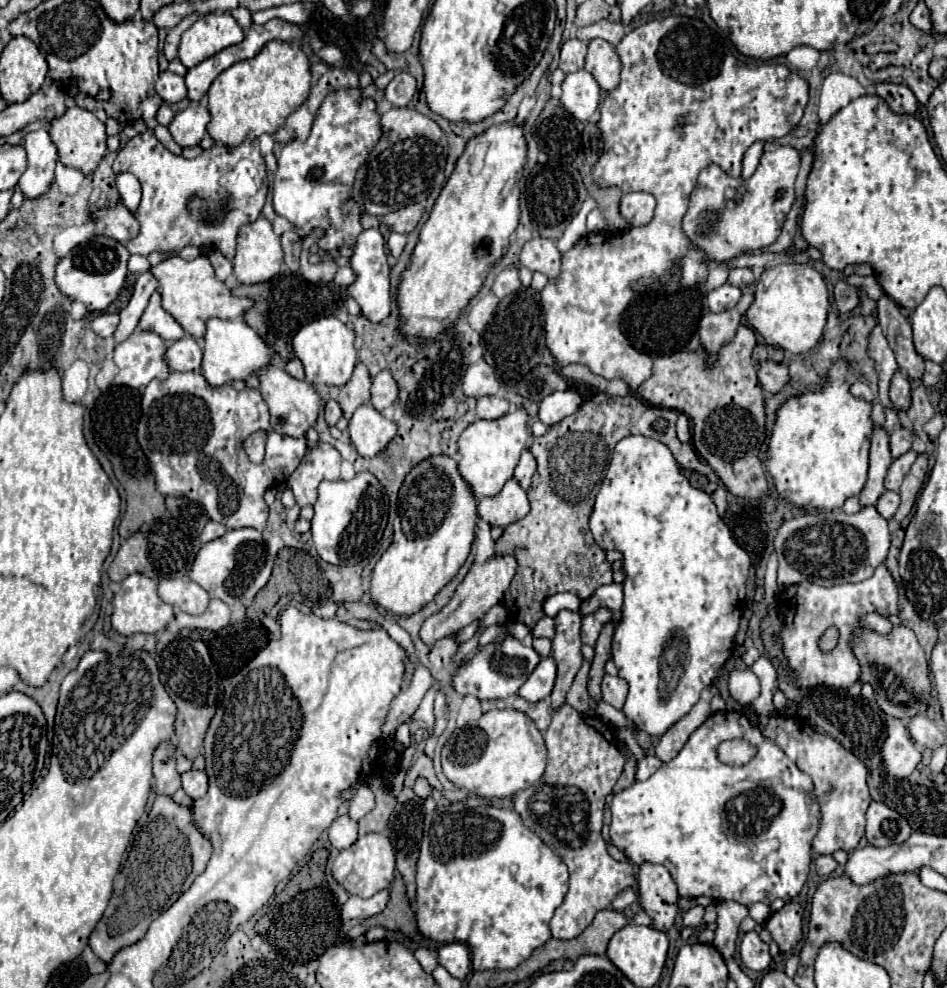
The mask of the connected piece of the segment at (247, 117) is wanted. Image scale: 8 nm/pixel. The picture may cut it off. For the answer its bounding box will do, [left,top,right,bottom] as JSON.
[208,41,312,147]

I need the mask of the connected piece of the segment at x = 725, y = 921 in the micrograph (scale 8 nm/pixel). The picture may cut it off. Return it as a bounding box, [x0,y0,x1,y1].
[714,901,748,961]

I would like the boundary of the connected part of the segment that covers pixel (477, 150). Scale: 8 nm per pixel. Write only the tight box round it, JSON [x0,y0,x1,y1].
[398,121,528,341]

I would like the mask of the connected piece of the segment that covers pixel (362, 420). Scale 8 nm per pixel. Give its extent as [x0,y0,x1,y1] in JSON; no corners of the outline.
[348,403,398,457]

